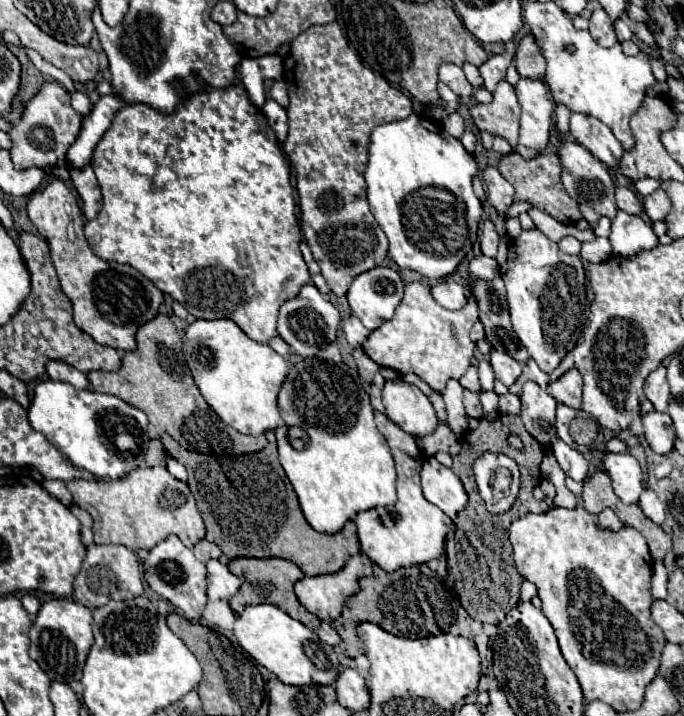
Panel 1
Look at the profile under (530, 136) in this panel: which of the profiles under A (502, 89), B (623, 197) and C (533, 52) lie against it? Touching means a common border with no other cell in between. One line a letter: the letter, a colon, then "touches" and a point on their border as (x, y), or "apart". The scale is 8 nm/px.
A: touches (519, 116)
B: apart
C: touches (532, 77)

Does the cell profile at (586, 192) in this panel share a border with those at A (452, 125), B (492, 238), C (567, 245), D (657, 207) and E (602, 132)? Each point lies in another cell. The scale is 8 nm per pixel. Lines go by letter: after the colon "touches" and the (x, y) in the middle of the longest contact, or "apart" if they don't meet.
A: apart
B: apart
C: apart
D: apart
E: touches (594, 156)

